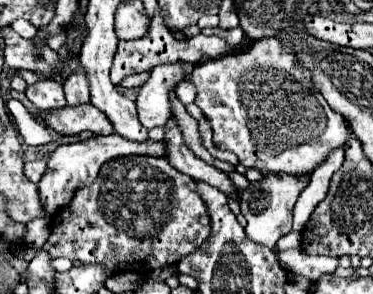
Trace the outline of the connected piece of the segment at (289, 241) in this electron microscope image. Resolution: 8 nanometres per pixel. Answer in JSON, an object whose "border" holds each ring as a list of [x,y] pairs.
{"border":[[[290,231],[288,235],[284,235],[280,241],[278,241],[278,249],[300,249],[302,245],[302,233],[298,231]]]}

